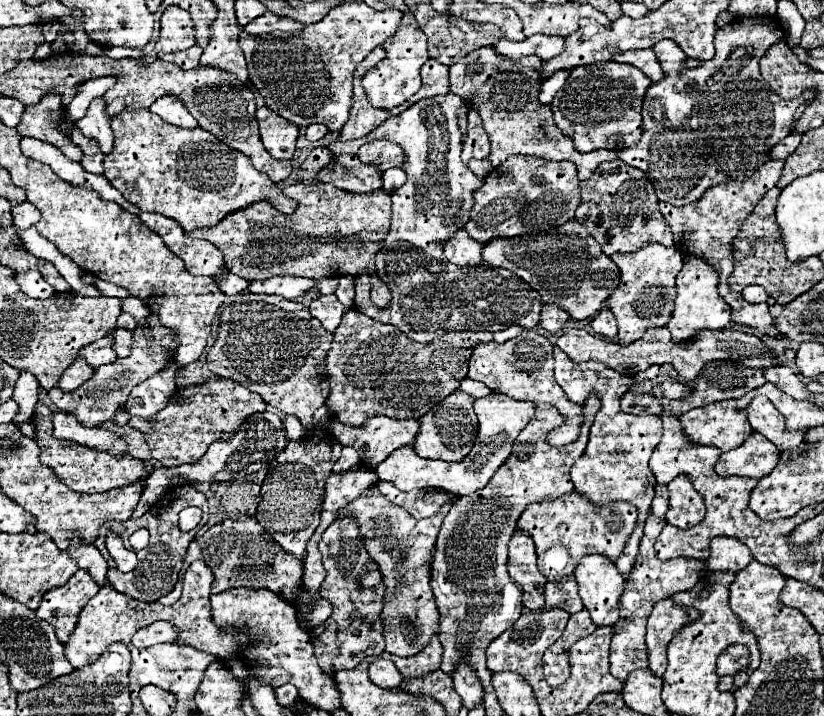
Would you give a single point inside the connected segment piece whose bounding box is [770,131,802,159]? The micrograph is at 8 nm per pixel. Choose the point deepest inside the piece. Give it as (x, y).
(787, 146)

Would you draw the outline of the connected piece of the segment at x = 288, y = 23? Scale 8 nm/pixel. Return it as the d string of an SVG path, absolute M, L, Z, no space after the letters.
M264 13L262 17L256 17L254 21L250 21L244 29L250 35L264 35L264 33L272 33L272 31L296 31L302 29L302 23L296 23L292 19L284 19L284 17L276 17L272 13Z

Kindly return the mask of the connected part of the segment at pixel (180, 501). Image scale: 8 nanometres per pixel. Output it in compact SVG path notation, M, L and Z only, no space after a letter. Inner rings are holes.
M192 485L176 487L174 493L170 491L162 501L158 501L158 503L156 503L150 511L146 511L140 519L130 519L130 521L126 521L126 523L104 523L99 529L99 535L94 545L108 561L109 569L106 575L108 585L114 587L114 589L120 591L120 593L132 597L132 599L144 601L144 603L154 603L154 601L158 601L160 597L168 595L168 593L174 589L176 581L178 581L178 573L180 573L180 569L182 569L182 561L184 561L186 549L188 549L188 545L192 543L192 539L196 537L196 533L198 533L198 529L200 529L200 527L196 527L196 529L192 529L190 533L184 533L184 531L180 531L180 527L178 527L178 513L180 513L184 507L190 507L190 505L196 505L196 507L202 509L202 519L204 519L204 523L200 523L200 527L206 525L206 519L208 519L206 497L204 497L202 493L198 493L196 489L192 489ZM142 527L150 531L150 543L148 543L146 549L136 551L136 555L138 555L138 565L136 565L136 569L130 571L130 573L122 573L122 571L118 571L118 567L116 567L114 560L106 549L106 534L110 531L117 532L123 539L124 545L131 546L128 538L132 535L132 531L142 529Z

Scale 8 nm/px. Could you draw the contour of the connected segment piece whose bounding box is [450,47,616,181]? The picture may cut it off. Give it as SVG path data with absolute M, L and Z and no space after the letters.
M482 47L460 59L450 67L450 91L460 95L470 109L478 109L482 125L490 135L490 163L502 165L510 155L538 155L552 161L572 161L578 167L578 177L584 181L592 177L596 167L604 161L614 161L616 153L610 149L596 149L590 153L578 153L570 137L566 137L552 119L550 107L538 105L538 93L542 81L538 81L538 57L522 57L518 61L502 61L494 53L494 47Z

